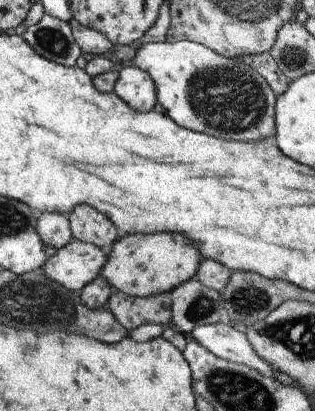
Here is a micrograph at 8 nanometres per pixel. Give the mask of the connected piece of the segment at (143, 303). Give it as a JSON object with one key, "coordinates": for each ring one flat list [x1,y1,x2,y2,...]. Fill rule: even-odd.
{"coordinates":[[115,290,109,297,107,306,128,331,145,323,166,327,173,318,173,313,170,313,169,292,139,298]]}

